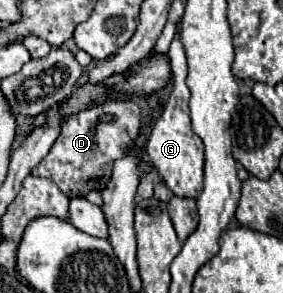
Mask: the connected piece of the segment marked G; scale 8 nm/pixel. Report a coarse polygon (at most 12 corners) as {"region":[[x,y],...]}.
{"region":[[180,38],[170,44],[174,90],[146,154],[178,198],[202,192],[204,144],[190,126]]}

